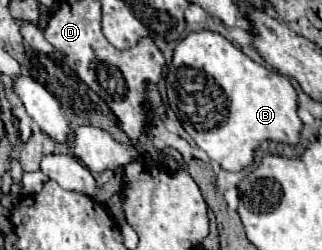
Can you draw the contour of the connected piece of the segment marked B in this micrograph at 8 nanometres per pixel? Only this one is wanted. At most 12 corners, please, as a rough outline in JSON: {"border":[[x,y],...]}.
{"border":[[218,32],[166,70],[182,128],[228,172],[298,144],[290,78]]}

